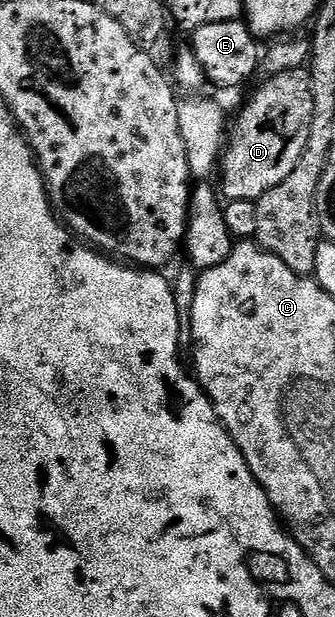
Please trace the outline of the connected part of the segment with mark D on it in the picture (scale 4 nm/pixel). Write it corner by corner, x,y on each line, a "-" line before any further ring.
300,68
274,73
268,80
246,103
245,110
237,117
237,126
234,129
232,126
219,173
219,189
226,202
260,201
263,195
300,170
297,168
309,149
313,116
317,113
317,101
313,98
314,78

